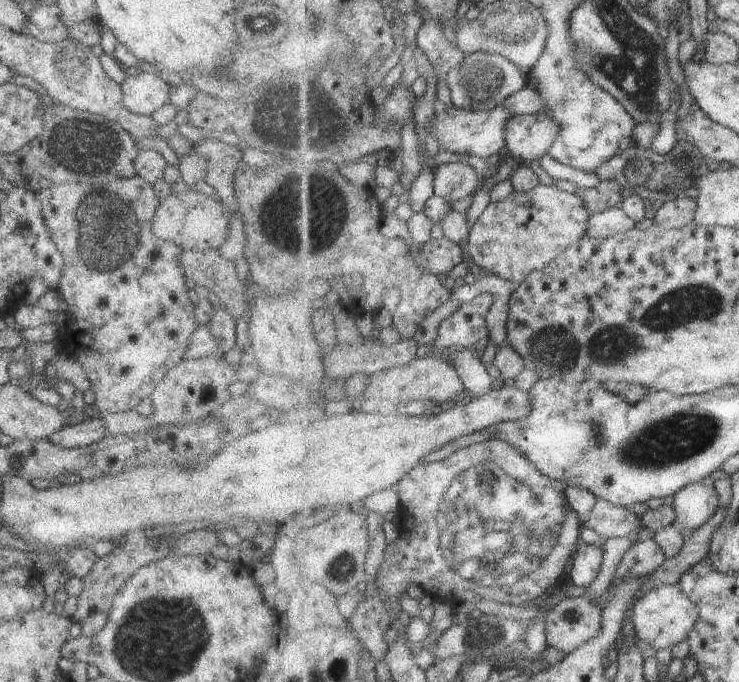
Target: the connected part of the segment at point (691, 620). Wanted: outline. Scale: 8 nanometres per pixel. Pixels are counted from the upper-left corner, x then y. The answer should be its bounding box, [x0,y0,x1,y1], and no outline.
[634,584,701,650]

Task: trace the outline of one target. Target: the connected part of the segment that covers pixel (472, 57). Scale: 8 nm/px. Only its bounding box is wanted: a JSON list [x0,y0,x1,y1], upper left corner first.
[447,51,529,111]

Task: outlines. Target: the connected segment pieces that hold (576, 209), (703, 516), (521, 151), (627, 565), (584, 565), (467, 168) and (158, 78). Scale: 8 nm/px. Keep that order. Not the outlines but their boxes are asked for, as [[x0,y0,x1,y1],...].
[[456,184,591,286],[675,476,720,530],[507,112,562,163],[595,539,667,610],[571,539,605,587],[435,162,480,201],[121,72,170,117]]

